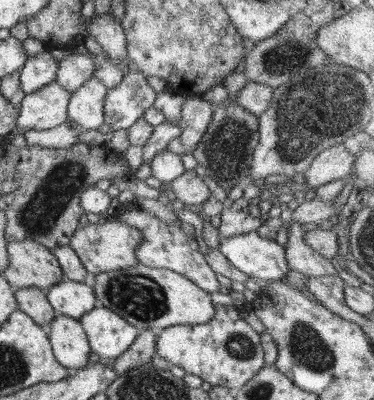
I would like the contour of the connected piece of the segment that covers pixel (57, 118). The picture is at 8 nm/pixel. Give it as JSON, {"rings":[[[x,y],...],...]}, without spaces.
{"rings":[[[58,81],[44,85],[42,89],[25,94],[17,117],[17,131],[30,129],[46,131],[68,120],[68,104],[71,93]]]}

